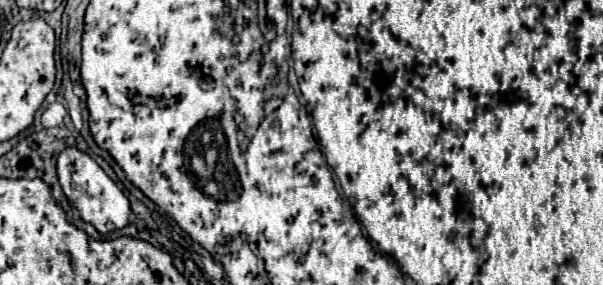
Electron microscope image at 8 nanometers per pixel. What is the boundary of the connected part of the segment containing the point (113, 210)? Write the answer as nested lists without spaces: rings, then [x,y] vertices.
[[[67,147],[57,159],[57,175],[59,175],[59,183],[65,195],[79,209],[83,221],[93,223],[99,233],[109,233],[109,231],[129,225],[131,207],[129,207],[127,197],[87,153],[75,147]]]

